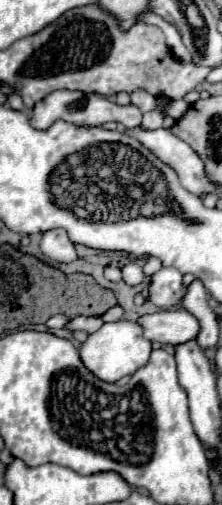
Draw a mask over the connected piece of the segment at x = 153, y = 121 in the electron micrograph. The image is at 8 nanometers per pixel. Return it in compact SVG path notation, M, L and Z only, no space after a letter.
M150 111L150 113L144 113L144 119L142 119L142 129L148 129L148 131L154 131L154 129L160 129L162 127L162 121L164 121L164 115L160 111Z

